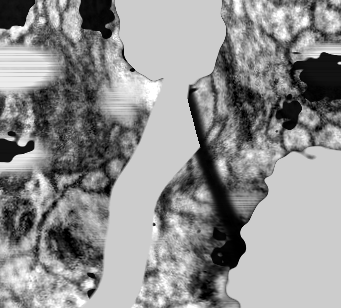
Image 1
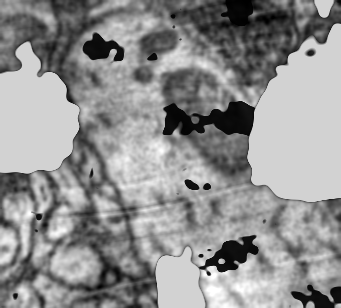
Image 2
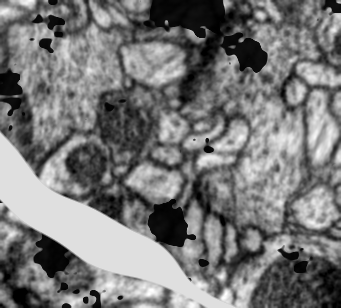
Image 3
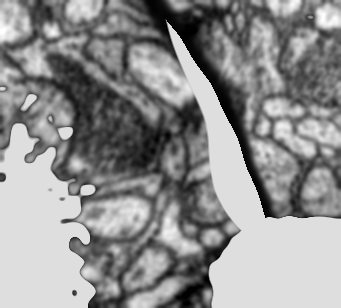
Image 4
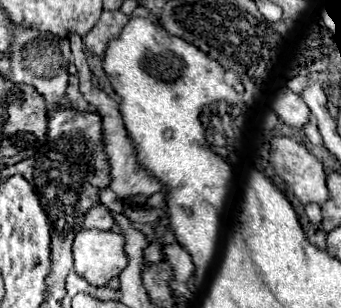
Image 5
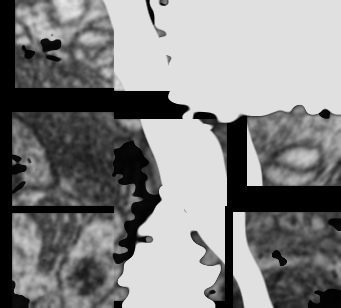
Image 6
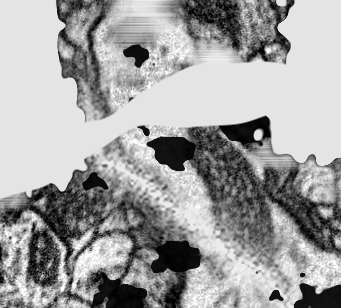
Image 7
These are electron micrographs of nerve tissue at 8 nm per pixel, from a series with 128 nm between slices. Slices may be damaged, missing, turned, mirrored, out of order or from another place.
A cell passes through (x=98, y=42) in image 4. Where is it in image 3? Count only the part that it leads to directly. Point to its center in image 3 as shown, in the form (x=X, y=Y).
(x=46, y=83)

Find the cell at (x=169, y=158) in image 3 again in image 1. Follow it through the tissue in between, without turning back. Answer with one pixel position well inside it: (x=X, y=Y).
(x=97, y=180)

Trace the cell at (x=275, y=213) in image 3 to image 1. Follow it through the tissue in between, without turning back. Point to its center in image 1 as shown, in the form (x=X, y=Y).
(x=248, y=74)

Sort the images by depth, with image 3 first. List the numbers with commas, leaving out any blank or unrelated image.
3, 4, 6, 1, 7, 5, 2

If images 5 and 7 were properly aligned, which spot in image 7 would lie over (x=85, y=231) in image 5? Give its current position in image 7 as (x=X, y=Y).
(x=87, y=245)

